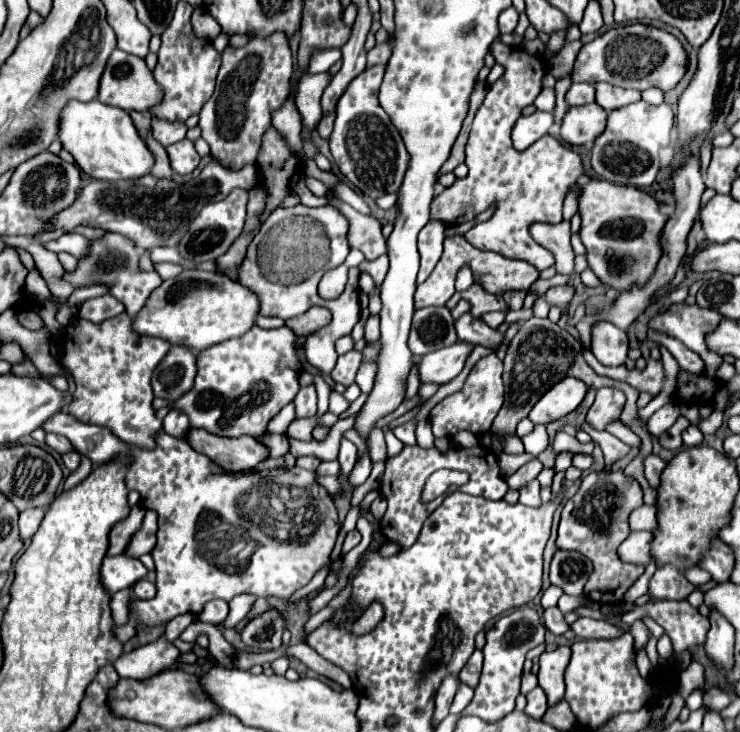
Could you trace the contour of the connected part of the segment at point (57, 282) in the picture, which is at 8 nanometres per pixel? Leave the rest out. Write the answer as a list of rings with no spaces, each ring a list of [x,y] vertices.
[[[1,238],[7,246],[13,248],[25,248],[27,252],[31,252],[31,256],[35,258],[35,266],[39,270],[39,274],[43,276],[43,280],[47,282],[47,288],[51,290],[53,296],[65,296],[67,291],[74,291],[73,286],[63,278],[63,266],[57,260],[57,254],[45,250],[37,238]]]

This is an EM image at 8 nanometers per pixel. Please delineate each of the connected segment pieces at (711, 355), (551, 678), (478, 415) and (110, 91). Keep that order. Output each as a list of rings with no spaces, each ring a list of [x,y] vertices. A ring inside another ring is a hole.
[[[671,304],[671,308],[665,314],[657,316],[651,326],[667,332],[669,336],[681,340],[687,348],[697,352],[705,360],[706,374],[716,378],[716,370],[723,359],[717,358],[715,352],[709,352],[709,348],[705,348],[705,332],[721,324],[721,320],[723,316],[719,312],[699,308],[697,304]]]
[[[557,646],[553,650],[545,650],[541,654],[541,664],[539,664],[539,686],[547,694],[547,706],[553,708],[553,704],[561,702],[563,692],[565,692],[565,682],[563,682],[563,672],[569,664],[571,650],[569,646]]]
[[[483,356],[473,370],[469,372],[463,388],[447,398],[443,398],[429,414],[433,422],[433,434],[437,438],[451,438],[459,430],[471,430],[475,434],[487,434],[491,430],[491,424],[501,410],[501,404],[505,402],[505,384],[503,384],[503,362],[495,356]]]
[[[115,50],[105,66],[105,72],[101,76],[101,88],[99,88],[99,100],[109,106],[117,106],[123,110],[137,110],[147,112],[153,106],[161,104],[163,92],[157,80],[153,80],[153,72],[147,68],[145,60],[139,56],[129,56],[127,52]]]

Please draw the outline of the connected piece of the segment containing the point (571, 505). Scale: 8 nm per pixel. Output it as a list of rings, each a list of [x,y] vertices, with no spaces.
[[[617,470],[611,474],[593,472],[583,476],[579,492],[565,504],[555,544],[559,550],[577,550],[593,562],[593,574],[589,576],[589,586],[585,586],[585,596],[589,600],[621,602],[625,590],[643,574],[645,566],[621,562],[617,556],[619,544],[629,536],[627,516],[641,504],[641,486]]]

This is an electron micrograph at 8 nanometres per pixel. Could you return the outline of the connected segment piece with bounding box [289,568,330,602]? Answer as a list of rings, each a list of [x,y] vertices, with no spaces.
[[[322,568],[312,580],[303,588],[297,590],[293,596],[289,599],[290,602],[293,602],[299,598],[307,596],[309,593],[319,589],[325,582],[327,575],[329,574],[330,568]]]

